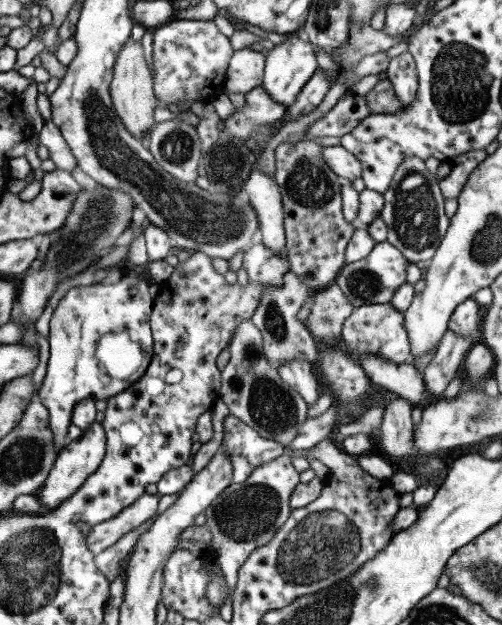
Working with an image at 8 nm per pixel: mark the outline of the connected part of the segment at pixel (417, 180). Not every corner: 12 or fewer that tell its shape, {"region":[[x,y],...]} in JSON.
{"region":[[404,157],[383,193],[385,240],[428,262],[449,226],[435,176]]}

